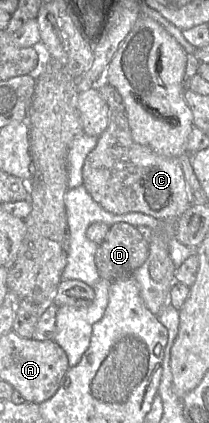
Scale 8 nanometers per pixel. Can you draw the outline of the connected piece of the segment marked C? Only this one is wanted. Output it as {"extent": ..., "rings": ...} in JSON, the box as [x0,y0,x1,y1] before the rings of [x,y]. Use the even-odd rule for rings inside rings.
{"extent":[83,84,191,221],"rings":[[[110,84],[96,85],[109,107],[109,124],[98,137],[95,148],[87,155],[83,165],[83,185],[93,200],[113,214],[143,213],[159,221],[176,221],[191,205],[188,199],[185,178],[176,158],[156,153],[150,147],[136,143],[131,135],[123,99]]]}

